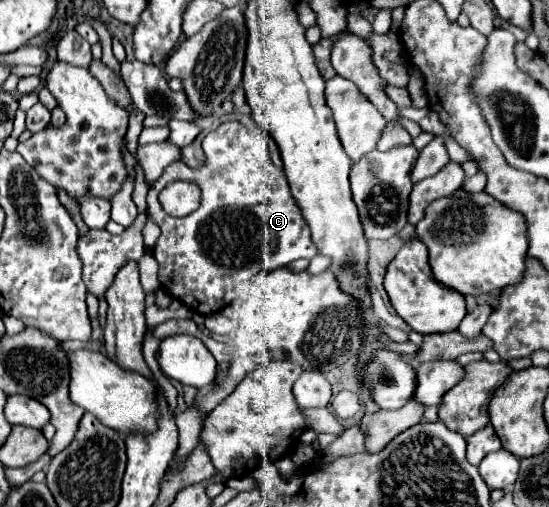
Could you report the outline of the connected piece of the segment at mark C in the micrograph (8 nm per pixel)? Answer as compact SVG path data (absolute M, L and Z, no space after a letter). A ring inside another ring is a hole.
M226 121L218 129L210 131L204 137L202 149L206 153L206 165L202 165L200 169L190 169L188 165L184 165L184 161L174 161L172 165L168 165L164 169L162 177L148 189L148 217L162 229L154 249L152 249L152 255L160 263L158 279L166 293L180 299L184 305L188 305L192 311L196 311L200 315L218 313L226 305L229 305L232 319L238 319L238 311L244 305L244 301L248 299L250 285L252 285L252 279L256 277L256 273L284 267L302 257L312 259L318 253L316 253L316 245L312 243L312 237L310 237L310 227L304 221L300 207L290 193L286 175L280 167L276 167L272 163L268 145L262 137L254 137L238 121ZM178 179L192 179L202 191L200 207L186 217L168 215L158 201L160 191L168 183L178 181Z

